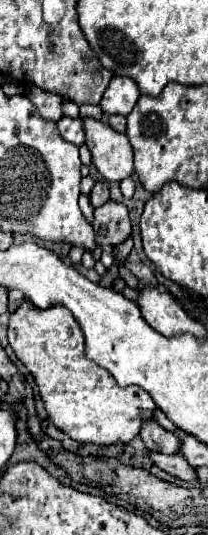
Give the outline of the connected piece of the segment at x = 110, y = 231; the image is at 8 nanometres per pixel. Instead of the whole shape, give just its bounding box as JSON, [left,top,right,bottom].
[93,201,131,247]

